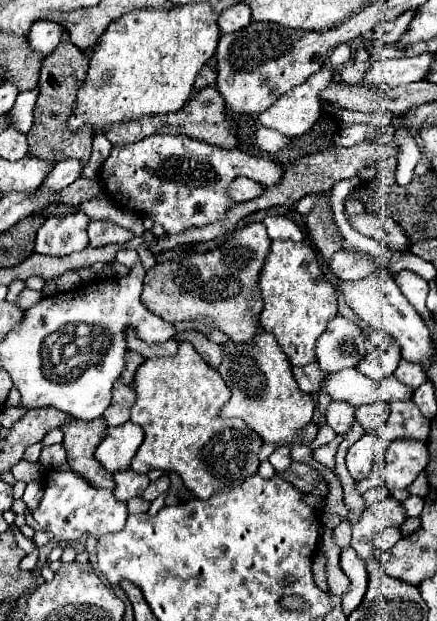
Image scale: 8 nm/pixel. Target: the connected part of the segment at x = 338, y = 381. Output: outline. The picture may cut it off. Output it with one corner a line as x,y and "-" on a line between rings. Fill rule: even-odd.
355,367
329,375
321,391
327,391
335,401
349,401
355,407
373,401
407,401
413,395
413,389
393,375
383,381
371,381
371,377
359,373

